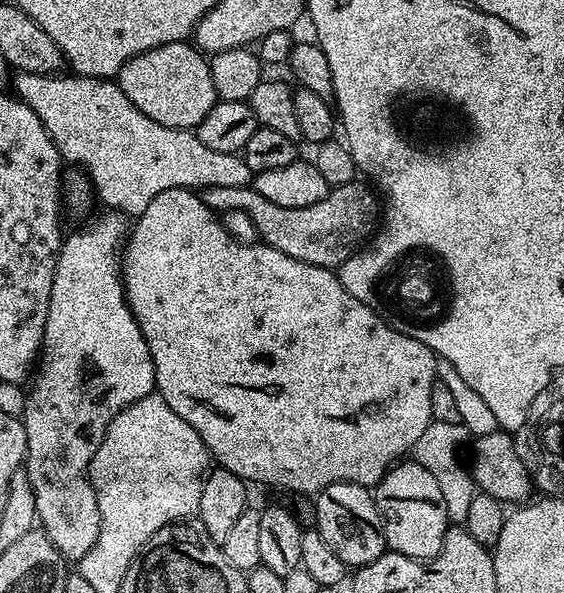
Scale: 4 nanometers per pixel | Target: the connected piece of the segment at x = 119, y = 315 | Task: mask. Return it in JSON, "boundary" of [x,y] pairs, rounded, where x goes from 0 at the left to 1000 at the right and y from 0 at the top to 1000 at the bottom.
{"boundary":[[[207,358],[181,359],[188,361],[163,369],[147,388],[119,393],[108,410],[89,487],[74,587],[57,637],[60,653],[51,653],[37,702],[39,720],[46,723],[43,791],[64,836],[66,879],[119,944],[151,938],[177,904],[177,857],[156,794],[190,718],[220,686],[275,656],[266,589],[234,533],[216,482],[213,423],[227,395],[227,374]]]}

